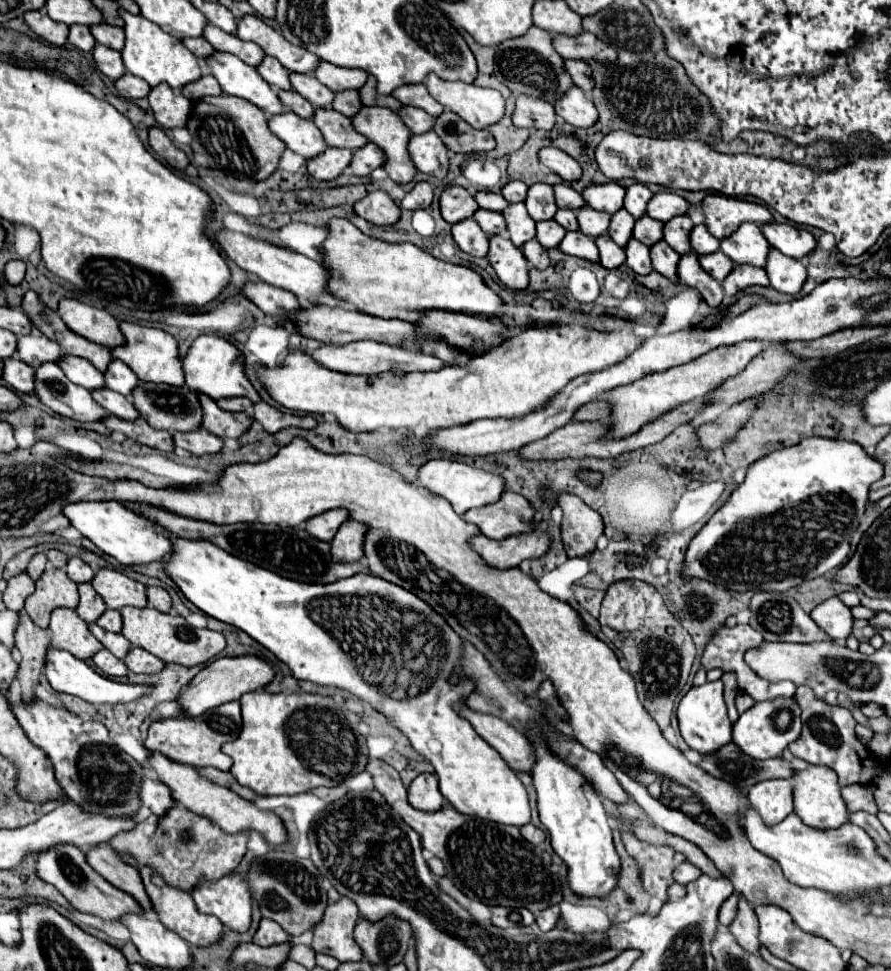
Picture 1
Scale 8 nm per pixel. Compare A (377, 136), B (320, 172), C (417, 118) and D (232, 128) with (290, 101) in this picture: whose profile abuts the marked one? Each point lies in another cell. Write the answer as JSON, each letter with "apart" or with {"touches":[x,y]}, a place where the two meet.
{"A":"apart","B":"apart","C":"apart","D":"apart"}

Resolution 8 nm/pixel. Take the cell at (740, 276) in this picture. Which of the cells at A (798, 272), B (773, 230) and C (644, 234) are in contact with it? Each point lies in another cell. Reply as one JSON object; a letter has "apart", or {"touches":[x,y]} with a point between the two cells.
{"A":{"touches":[767,275]},"B":"apart","C":"apart"}

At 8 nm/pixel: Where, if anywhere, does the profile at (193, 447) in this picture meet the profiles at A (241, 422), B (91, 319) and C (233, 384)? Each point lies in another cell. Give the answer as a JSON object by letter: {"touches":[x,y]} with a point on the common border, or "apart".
{"A":{"touches":[211,432]},"B":"apart","C":"apart"}

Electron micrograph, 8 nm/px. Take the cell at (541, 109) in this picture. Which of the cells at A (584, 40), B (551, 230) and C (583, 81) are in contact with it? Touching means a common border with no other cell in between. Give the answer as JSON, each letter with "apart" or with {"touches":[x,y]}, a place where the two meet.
{"A":"apart","B":"apart","C":"apart"}

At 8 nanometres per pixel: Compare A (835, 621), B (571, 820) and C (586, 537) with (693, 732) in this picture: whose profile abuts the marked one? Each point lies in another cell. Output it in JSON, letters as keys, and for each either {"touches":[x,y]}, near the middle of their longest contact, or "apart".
{"A":"apart","B":"apart","C":"apart"}

